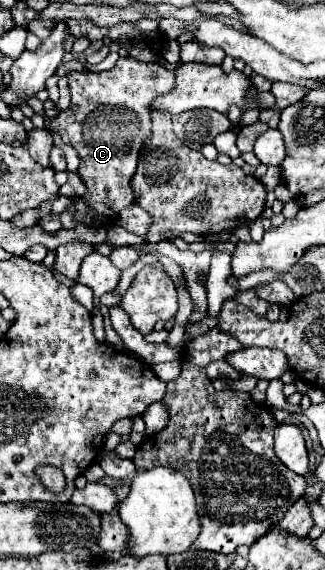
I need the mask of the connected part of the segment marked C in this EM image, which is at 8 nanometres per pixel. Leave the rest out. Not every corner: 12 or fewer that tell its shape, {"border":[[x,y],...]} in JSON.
{"border":[[119,58],[69,72],[71,108],[49,120],[81,158],[89,212],[135,204],[131,176],[161,64]]}

